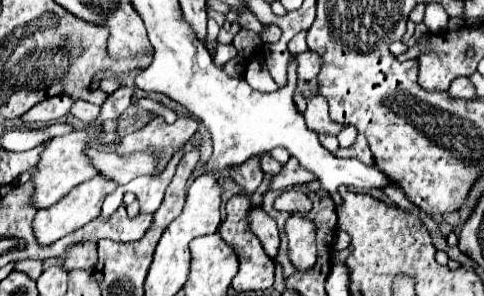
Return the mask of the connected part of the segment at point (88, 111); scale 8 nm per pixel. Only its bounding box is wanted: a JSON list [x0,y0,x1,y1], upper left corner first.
[70,100,100,126]

